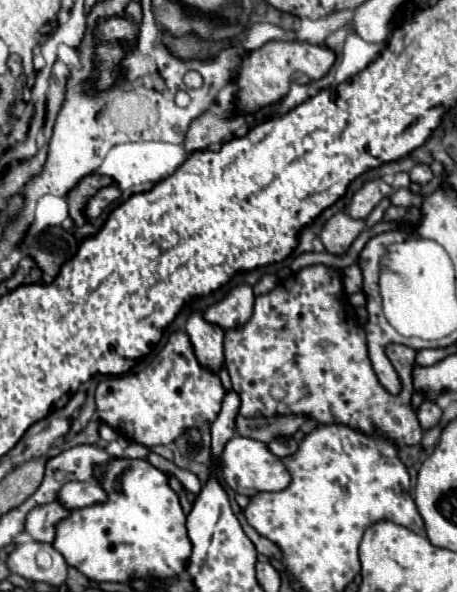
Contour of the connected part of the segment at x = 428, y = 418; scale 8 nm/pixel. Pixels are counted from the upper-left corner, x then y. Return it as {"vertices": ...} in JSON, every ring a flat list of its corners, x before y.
{"vertices":[[425,400,425,402,417,408,417,418,419,418,419,424,423,426,423,430,433,428,433,426,439,422,439,418,441,418,441,408,439,408,435,402]]}

